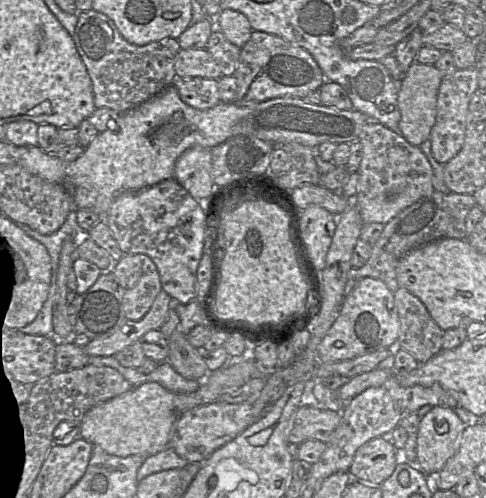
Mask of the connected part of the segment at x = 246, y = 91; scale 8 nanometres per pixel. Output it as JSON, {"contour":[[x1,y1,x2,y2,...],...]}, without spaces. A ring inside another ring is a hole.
{"contour":[[253,30,241,48,233,75,238,85,238,95,233,103,237,105,286,96,305,98,313,91,320,93,319,88,325,82,321,68,307,50,279,36,257,30]]}

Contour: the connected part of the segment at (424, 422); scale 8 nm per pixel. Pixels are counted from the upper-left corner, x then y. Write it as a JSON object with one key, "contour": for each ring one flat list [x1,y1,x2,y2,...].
{"contour":[[434,406,421,418,417,435,417,467,426,475,438,474,447,461,456,453,466,425,453,408]]}

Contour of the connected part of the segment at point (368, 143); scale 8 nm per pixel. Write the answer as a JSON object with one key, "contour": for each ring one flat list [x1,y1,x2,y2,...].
{"contour":[[367,117,359,141,363,154,357,171,357,193,348,199,356,205,364,224,377,222,386,225,402,210,435,190,429,160,418,146,411,145,401,134,388,129,378,120]]}

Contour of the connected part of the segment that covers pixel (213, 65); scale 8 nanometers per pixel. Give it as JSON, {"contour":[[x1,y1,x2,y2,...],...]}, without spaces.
{"contour":[[180,48,175,58,174,69,176,75,181,78,202,77,219,79,222,77,219,64,214,60,206,48]]}

